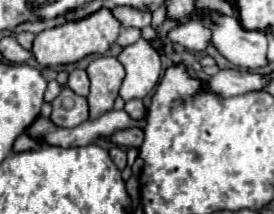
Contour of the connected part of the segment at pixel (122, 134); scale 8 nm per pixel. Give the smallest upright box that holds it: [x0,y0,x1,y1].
[107,128,143,148]

